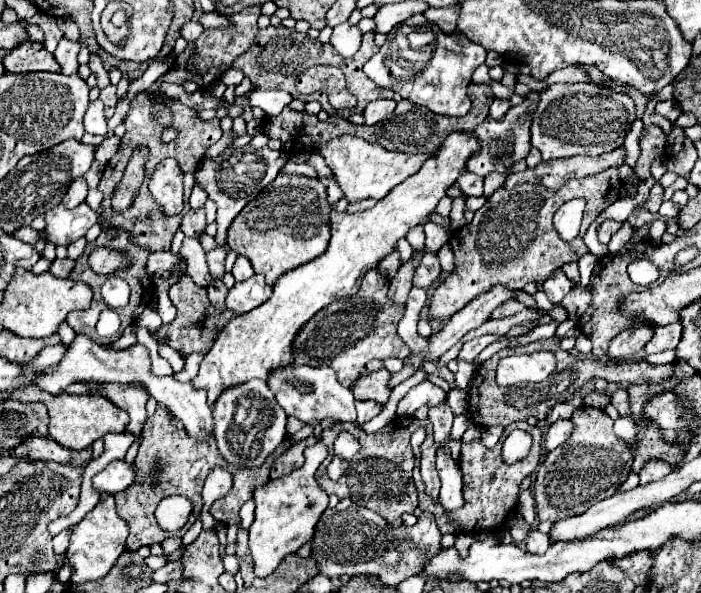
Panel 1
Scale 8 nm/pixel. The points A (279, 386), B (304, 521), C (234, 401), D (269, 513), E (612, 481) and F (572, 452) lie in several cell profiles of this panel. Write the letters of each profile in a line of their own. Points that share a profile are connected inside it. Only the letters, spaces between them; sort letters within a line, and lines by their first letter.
A
B D
C
E F

